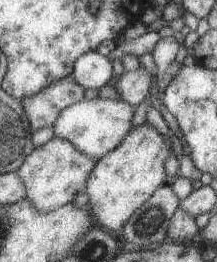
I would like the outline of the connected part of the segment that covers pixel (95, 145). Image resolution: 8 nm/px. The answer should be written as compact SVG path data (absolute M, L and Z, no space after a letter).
M100 97L91 100L83 99L72 105L68 105L58 116L58 120L53 125L53 136L66 139L78 150L94 160L102 158L106 153L123 141L130 130L130 120L132 120L132 104L122 99L103 99Z

